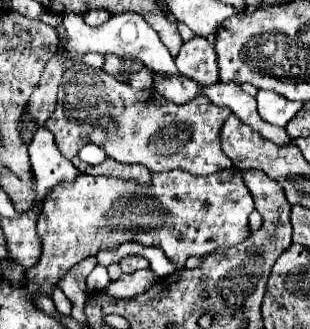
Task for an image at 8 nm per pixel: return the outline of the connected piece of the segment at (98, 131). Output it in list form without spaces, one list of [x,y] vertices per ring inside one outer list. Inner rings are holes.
[[[76,63],[64,71],[58,107],[46,127],[54,133],[56,145],[68,159],[86,143],[96,143],[106,149],[108,157],[120,163],[138,163],[156,173],[184,169],[194,175],[210,175],[232,167],[218,141],[220,127],[230,113],[228,107],[210,103],[206,95],[198,95],[184,105],[174,105],[160,93],[154,93],[154,89],[136,91],[128,83],[120,83],[114,75]]]

